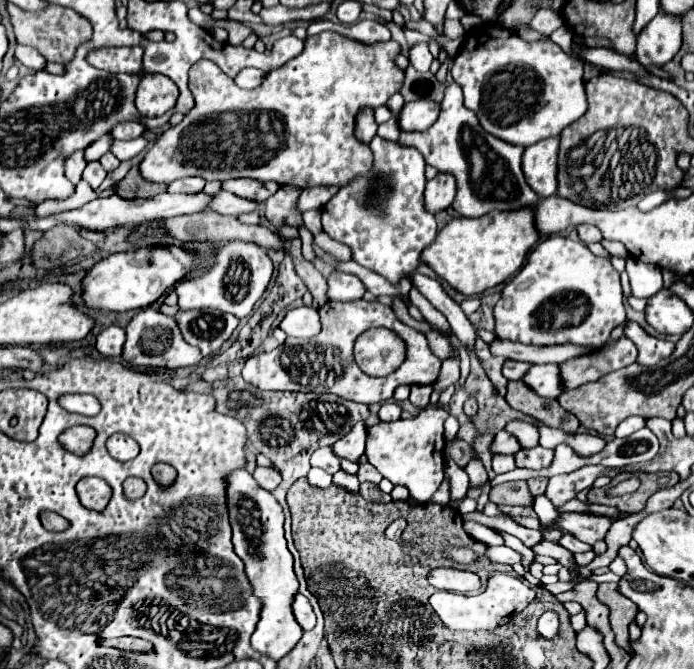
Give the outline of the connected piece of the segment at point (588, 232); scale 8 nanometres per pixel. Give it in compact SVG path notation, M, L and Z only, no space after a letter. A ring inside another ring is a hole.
M581 224L581 226L577 226L577 232L579 232L581 242L585 242L585 244L601 242L603 240L601 238L601 230L597 226L593 226L593 224Z

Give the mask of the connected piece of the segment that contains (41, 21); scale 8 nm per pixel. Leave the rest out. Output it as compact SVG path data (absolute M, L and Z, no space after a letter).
M7 2L7 12L11 16L11 26L15 30L15 38L19 44L27 44L33 46L35 50L39 50L49 62L59 62L59 64L69 64L75 58L75 50L91 40L93 28L89 24L89 20L81 18L77 12L69 10L69 8L61 8L61 6L49 6L45 12L33 14L33 12L25 12L21 8L17 8L13 2Z

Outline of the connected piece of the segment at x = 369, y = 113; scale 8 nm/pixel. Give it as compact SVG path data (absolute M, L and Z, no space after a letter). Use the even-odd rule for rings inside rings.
M363 108L363 110L357 114L355 136L357 136L361 142L369 142L369 140L377 134L377 128L379 128L379 124L375 122L373 110L371 110L371 108Z

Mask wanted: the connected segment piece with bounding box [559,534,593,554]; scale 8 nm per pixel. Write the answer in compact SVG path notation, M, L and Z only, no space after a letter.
M563 534L563 538L559 540L559 544L563 546L563 548L567 548L569 552L573 552L573 554L577 554L577 552L589 552L589 550L593 550L593 546L589 546L589 544L585 544L585 542L579 542L575 536L571 536L571 534Z

